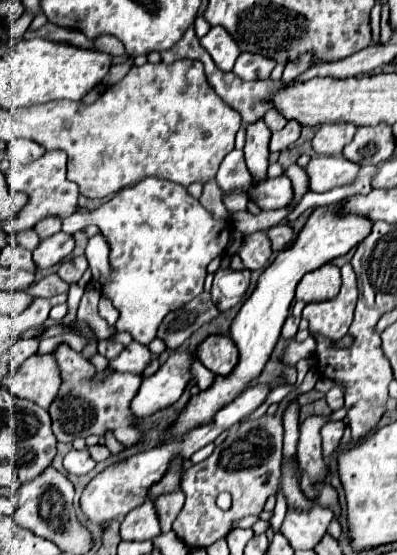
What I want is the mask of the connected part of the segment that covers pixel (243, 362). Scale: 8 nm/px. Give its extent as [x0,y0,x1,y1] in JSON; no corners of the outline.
[169,201,373,437]

